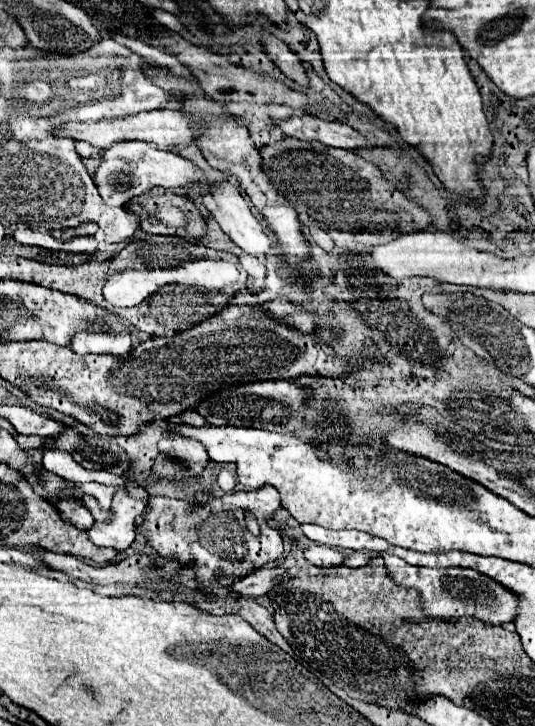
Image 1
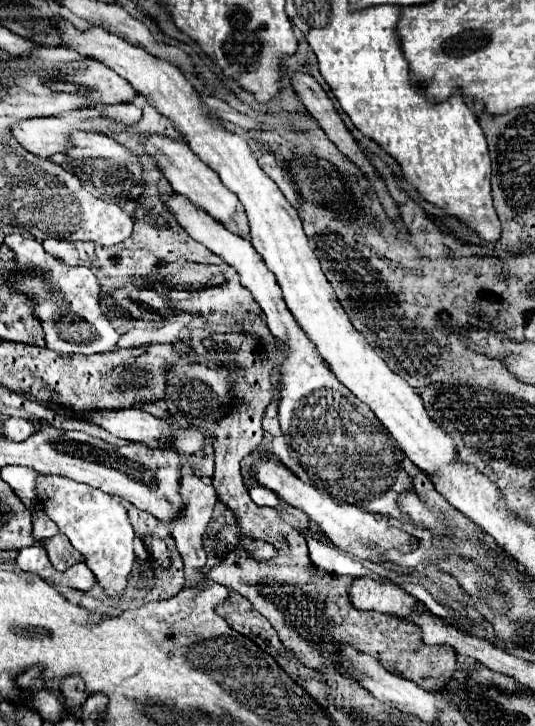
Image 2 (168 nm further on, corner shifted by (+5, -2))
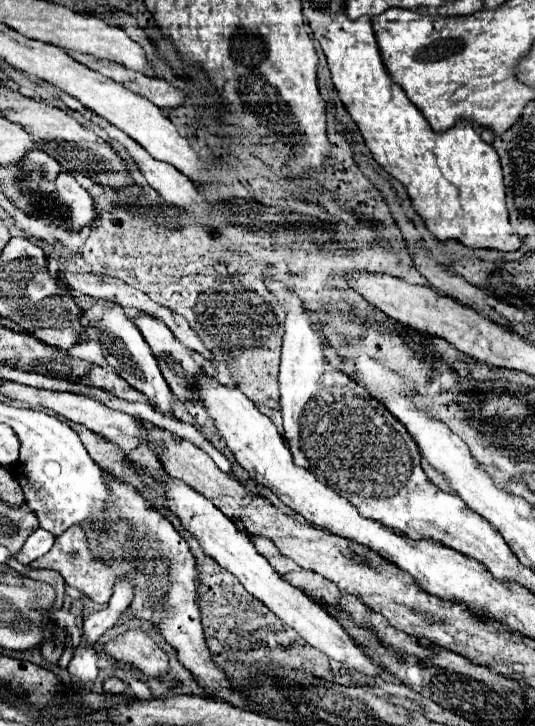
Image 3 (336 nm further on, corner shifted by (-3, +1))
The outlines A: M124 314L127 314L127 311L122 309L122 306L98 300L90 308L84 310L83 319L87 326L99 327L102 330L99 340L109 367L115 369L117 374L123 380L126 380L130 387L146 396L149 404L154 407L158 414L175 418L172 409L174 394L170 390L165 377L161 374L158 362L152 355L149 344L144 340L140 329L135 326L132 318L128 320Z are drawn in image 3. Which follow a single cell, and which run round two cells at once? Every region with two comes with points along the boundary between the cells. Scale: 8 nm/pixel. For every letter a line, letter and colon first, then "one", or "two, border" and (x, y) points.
A: one

